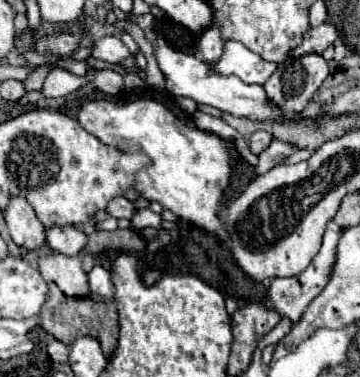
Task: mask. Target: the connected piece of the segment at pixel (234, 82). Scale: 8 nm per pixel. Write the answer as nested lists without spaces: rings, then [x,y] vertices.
[[[169,44],[163,46],[153,46],[153,56],[159,64],[159,70],[165,74],[167,80],[167,90],[173,96],[187,96],[193,98],[197,104],[209,104],[213,108],[219,108],[221,112],[239,116],[239,118],[249,118],[249,120],[319,120],[323,114],[319,114],[317,104],[311,100],[309,108],[305,108],[301,114],[283,114],[277,108],[273,108],[271,104],[267,104],[267,96],[263,86],[249,86],[245,84],[241,78],[237,76],[223,76],[219,72],[213,70],[213,66],[193,54],[185,54],[179,52],[175,48],[171,48]]]

